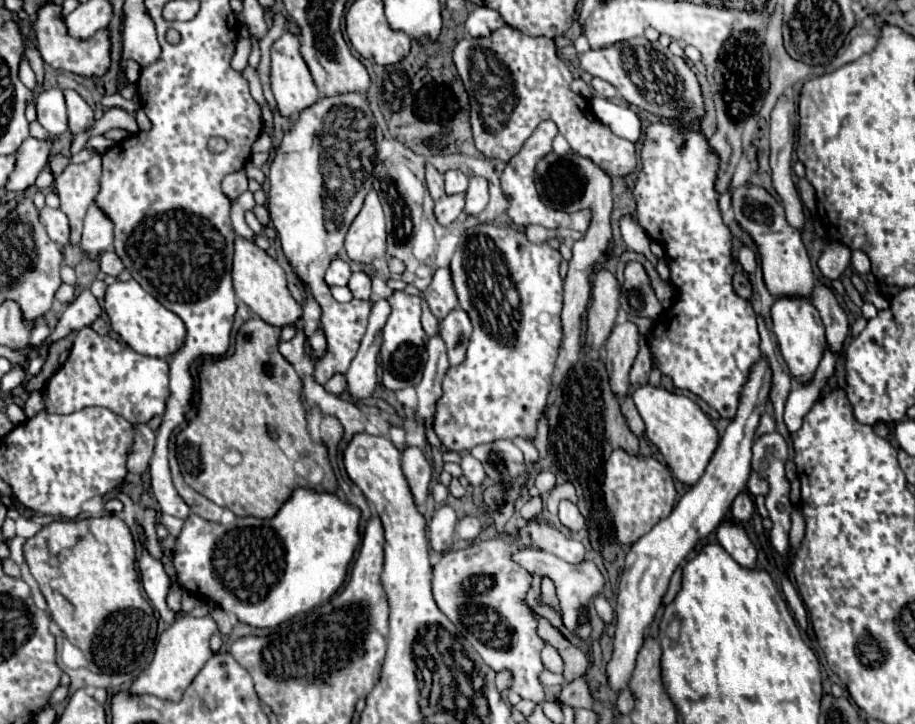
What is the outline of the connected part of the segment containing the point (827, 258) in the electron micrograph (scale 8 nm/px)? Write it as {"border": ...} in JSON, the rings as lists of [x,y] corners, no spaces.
{"border":[[[828,241],[824,253],[818,261],[822,275],[826,275],[828,279],[838,279],[844,273],[844,269],[850,265],[850,255],[852,255],[852,251],[846,245]]]}

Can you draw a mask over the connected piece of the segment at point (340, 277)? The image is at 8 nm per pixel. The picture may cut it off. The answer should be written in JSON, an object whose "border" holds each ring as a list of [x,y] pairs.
{"border":[[[334,259],[326,271],[326,283],[328,285],[348,285],[350,275],[352,275],[350,265],[342,259]]]}

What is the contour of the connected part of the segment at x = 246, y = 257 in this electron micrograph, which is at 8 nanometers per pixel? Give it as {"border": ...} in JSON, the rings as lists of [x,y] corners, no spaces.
{"border":[[[236,237],[234,241],[234,265],[232,265],[232,281],[236,295],[266,323],[284,327],[288,323],[294,323],[302,315],[302,307],[290,297],[286,289],[286,275],[284,269],[260,247],[256,247],[254,241]]]}

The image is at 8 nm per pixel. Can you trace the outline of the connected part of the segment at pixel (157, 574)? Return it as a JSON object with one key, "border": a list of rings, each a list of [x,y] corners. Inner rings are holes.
{"border":[[[142,549],[138,567],[140,567],[140,579],[142,579],[142,585],[144,585],[144,591],[146,591],[148,599],[154,603],[154,607],[160,611],[162,619],[168,625],[174,623],[176,613],[172,613],[168,609],[168,605],[166,605],[166,595],[168,595],[168,589],[170,589],[170,579],[164,573],[162,563],[158,559],[154,559],[148,553],[148,549]]]}

